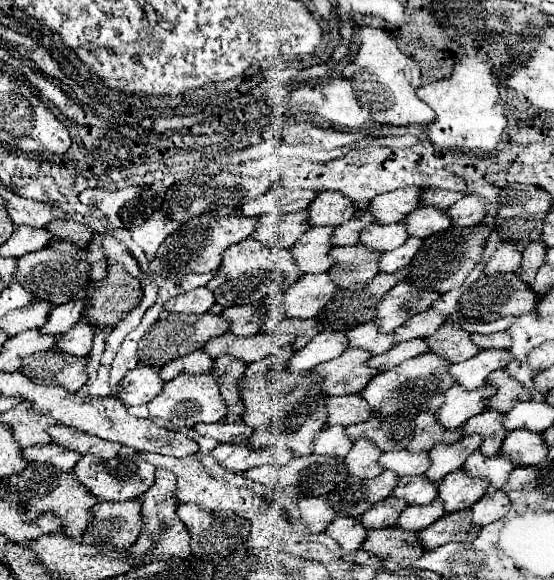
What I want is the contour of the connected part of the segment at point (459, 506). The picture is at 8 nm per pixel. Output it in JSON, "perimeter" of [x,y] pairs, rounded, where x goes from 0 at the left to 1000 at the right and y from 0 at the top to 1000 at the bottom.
{"perimeter":[[[819,812],[791,833],[791,864],[801,871],[805,884],[845,878],[859,867],[881,843],[881,829],[848,826],[838,812]]]}

